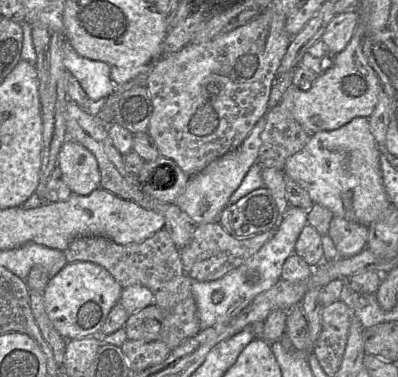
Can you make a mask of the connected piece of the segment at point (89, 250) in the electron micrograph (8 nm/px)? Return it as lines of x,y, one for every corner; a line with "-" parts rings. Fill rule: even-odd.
163,228
143,242
130,244
117,244
104,236
81,235
72,239
63,252
68,263
89,261
104,267
122,286
122,288
126,288
134,284
140,284
147,287
154,296
155,304
162,311
170,312
178,302
179,287
186,276
181,262
180,251
181,250
179,250
174,244
169,233

